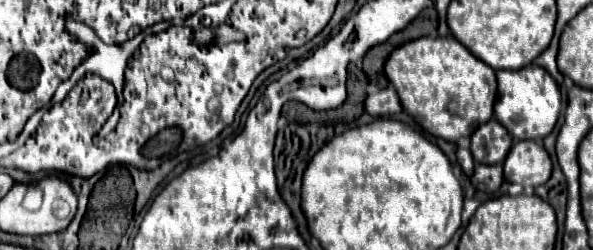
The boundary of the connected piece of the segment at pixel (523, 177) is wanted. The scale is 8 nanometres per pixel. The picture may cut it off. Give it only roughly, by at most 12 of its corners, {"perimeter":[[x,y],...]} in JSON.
{"perimeter":[[518,140],[504,160],[504,180],[548,182],[552,160],[536,140]]}

